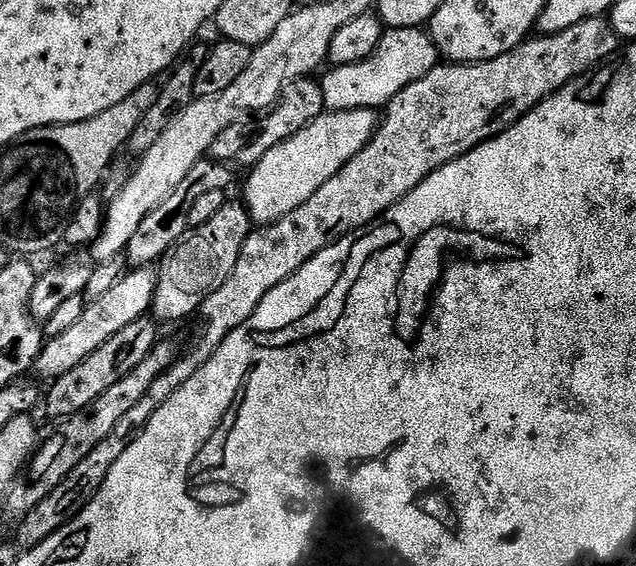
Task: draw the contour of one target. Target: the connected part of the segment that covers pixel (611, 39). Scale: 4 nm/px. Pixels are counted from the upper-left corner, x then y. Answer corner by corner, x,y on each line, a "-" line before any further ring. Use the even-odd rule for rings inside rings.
604,17
588,18
558,34
530,37
511,52
495,60
468,64
439,64
431,72
427,72
423,80
415,80
415,84
403,88
403,92
396,94
388,106
384,107
383,117
377,130
371,141
363,148
363,152
355,155
338,174
331,176
331,180
327,180
327,184
323,184
323,188
319,188
319,192
315,192
315,196
311,196
307,204
295,208
295,212
287,212
287,216
283,216
278,222
257,226
249,233
243,244
243,252
239,252
239,260
235,260
235,269
231,272
231,276
227,276
223,288
219,288
219,292
211,292
211,296
207,296
207,300
201,306
199,311
201,323
198,324
197,335
190,340
189,347
186,350
184,347
183,353
173,366
167,368
167,372
163,372
163,376
159,376
159,380
155,380
151,388
147,388
147,396
143,396
143,400
139,400
139,404
135,404
135,408
131,408
131,412
127,412
127,416
123,416
123,420
115,424
111,436
101,441
65,477
63,484
59,484
59,488
55,488
55,492
47,496
47,500
35,504
35,508
31,508
31,512
27,512
27,516
16,523
16,545
25,550
34,550
36,546
43,544
43,540
55,536
59,528
63,528
75,516
79,516
79,512
83,512
83,508
93,499
95,492
103,488
103,480
107,480
107,472
111,472
119,456
123,456
123,452
127,452
127,448
135,444
143,428
147,428
151,416
155,416
155,412
163,408
163,404
167,404
167,400
171,400
171,396
175,396
175,392
179,392
179,388
183,388
183,384
187,384
187,380
191,380
191,376
195,376
195,372
199,372
199,368
203,368
203,364
207,364
211,356
215,356
219,344
223,344
223,340
227,340
227,336
231,336
231,332
235,332
239,324
243,324
253,315
255,308
259,308
263,296
271,292
271,288
283,284
283,280
287,280
295,271
303,268
307,260
311,260
329,246
335,245
340,238
346,238
348,234
372,224
382,214
387,213
396,202
407,197
416,186
423,184
423,180
431,176
431,172
451,164
456,158
462,158
476,146
482,146
489,138
497,137
508,126
516,124
527,112
534,110
543,99
559,92
568,82
582,78
590,70
597,69
602,62
614,57
618,50
619,39
612,25

